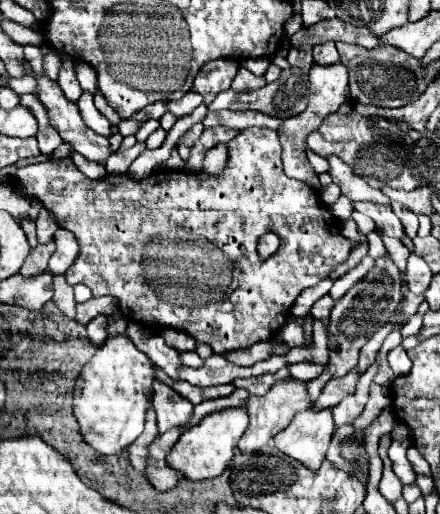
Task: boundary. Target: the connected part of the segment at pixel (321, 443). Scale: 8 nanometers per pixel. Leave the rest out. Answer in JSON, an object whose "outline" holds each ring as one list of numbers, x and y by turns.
{"outline":[[305,409,297,413,289,427,275,437,275,447,317,471,325,459,333,431,335,423,331,409]]}

